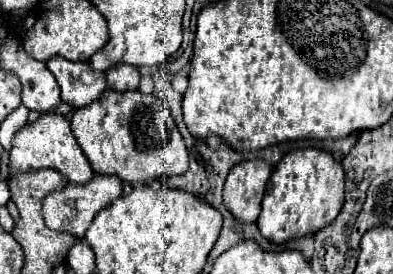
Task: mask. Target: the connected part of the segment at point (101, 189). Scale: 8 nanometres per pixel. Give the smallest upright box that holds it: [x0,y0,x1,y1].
[43,173,123,239]

